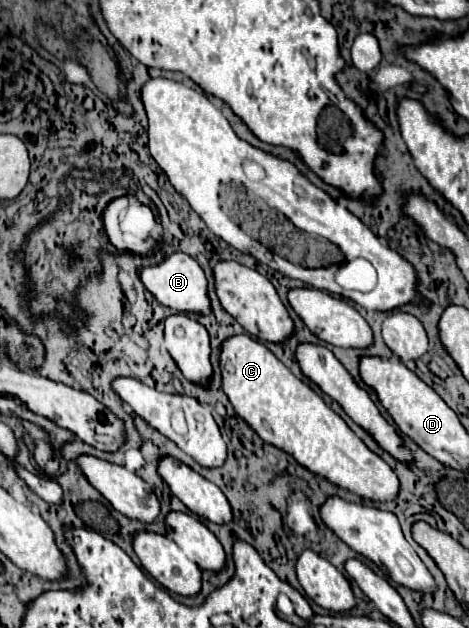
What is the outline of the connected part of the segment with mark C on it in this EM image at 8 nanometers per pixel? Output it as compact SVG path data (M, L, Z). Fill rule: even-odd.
M247 335L231 337L221 347L223 391L235 413L269 445L295 457L311 473L351 491L367 501L393 501L399 495L399 479L393 469L375 455L349 425L303 381L299 381L261 341Z

